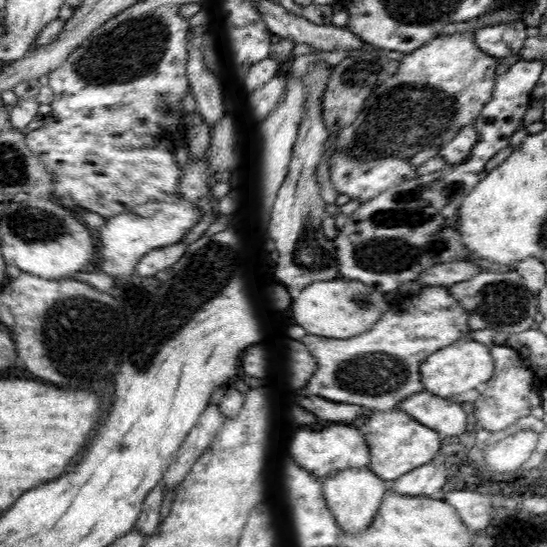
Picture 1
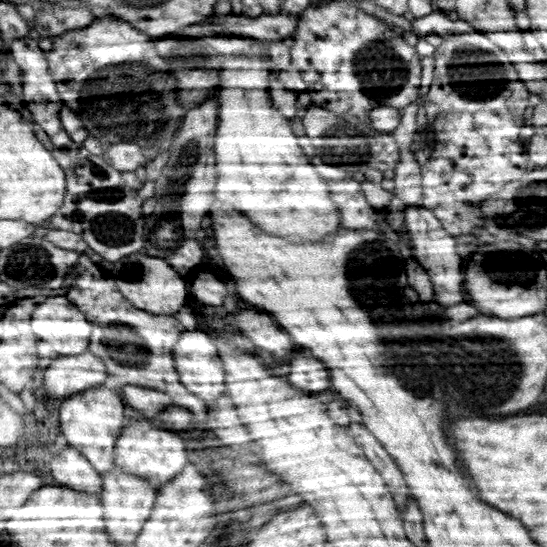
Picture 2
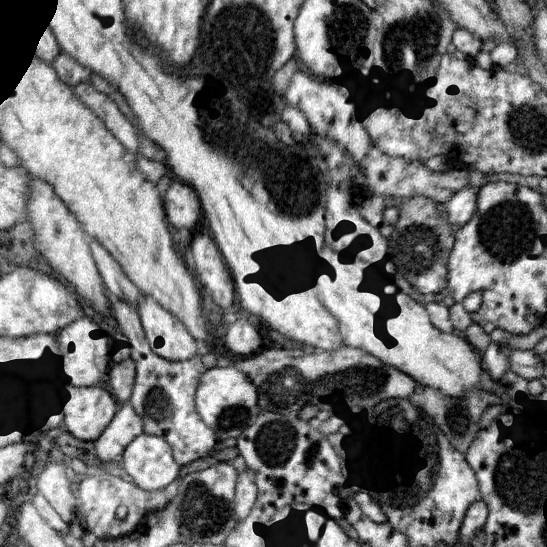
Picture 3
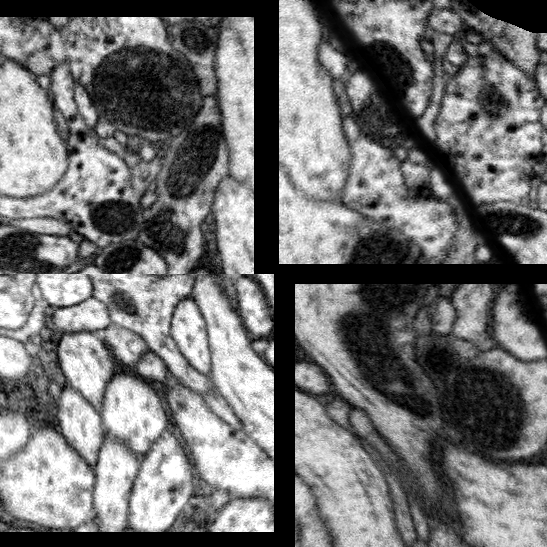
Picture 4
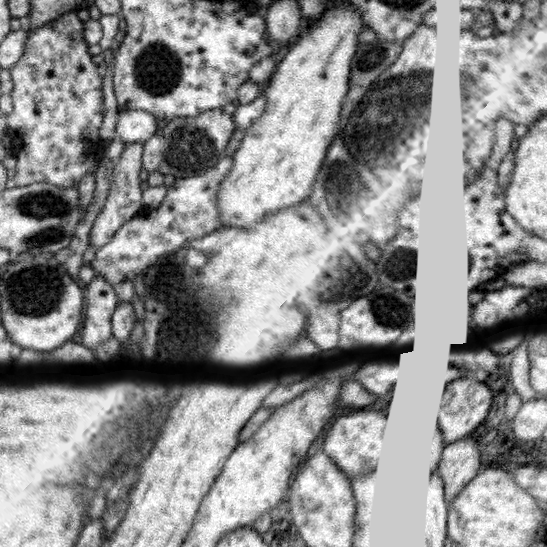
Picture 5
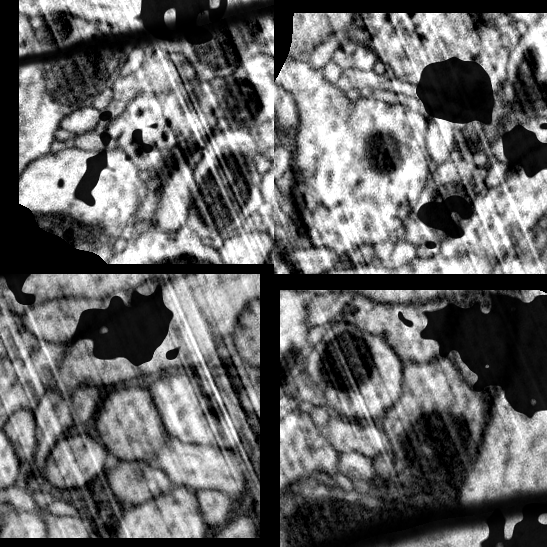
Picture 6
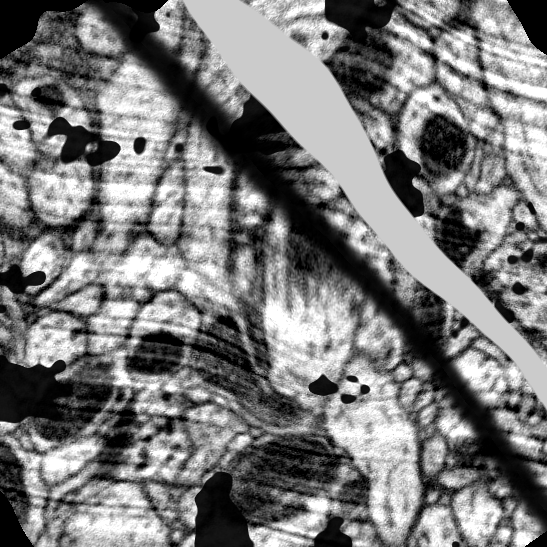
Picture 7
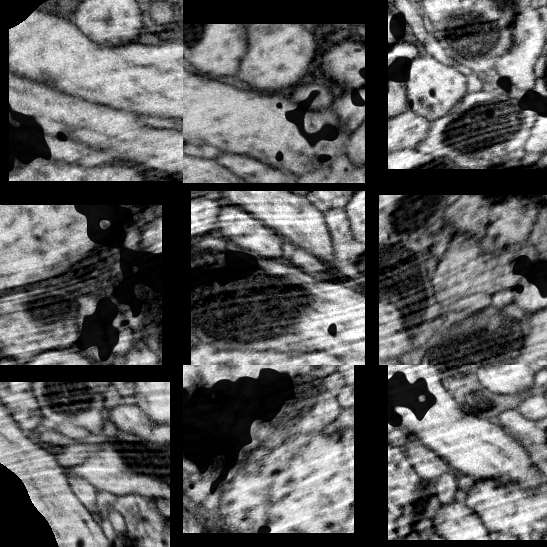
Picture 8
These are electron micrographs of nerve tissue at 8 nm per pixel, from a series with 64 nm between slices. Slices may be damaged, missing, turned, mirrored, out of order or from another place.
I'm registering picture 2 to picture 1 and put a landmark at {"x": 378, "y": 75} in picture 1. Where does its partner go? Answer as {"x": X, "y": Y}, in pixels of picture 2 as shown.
{"x": 170, "y": 56}

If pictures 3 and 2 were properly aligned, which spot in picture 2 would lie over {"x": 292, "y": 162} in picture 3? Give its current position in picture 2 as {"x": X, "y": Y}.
{"x": 390, "y": 279}

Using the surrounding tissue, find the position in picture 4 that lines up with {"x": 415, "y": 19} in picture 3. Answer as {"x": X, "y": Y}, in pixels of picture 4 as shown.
{"x": 541, "y": 246}

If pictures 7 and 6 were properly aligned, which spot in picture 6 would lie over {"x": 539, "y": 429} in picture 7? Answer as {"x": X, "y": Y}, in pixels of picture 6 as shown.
{"x": 321, "y": 68}

